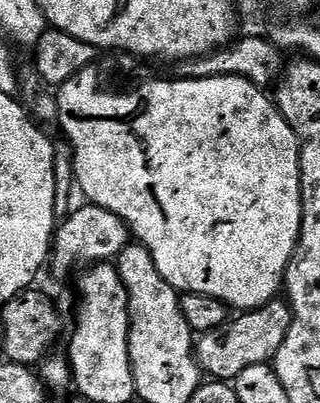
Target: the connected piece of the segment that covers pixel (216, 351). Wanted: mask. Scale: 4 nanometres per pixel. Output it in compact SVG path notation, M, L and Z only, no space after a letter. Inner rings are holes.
M286 301L267 302L261 308L240 313L236 320L228 320L221 328L208 334L198 335L195 342L195 359L199 362L200 371L211 380L233 380L245 372L245 368L266 366L274 359L275 353L285 344L285 336L289 336L291 323L291 307Z

